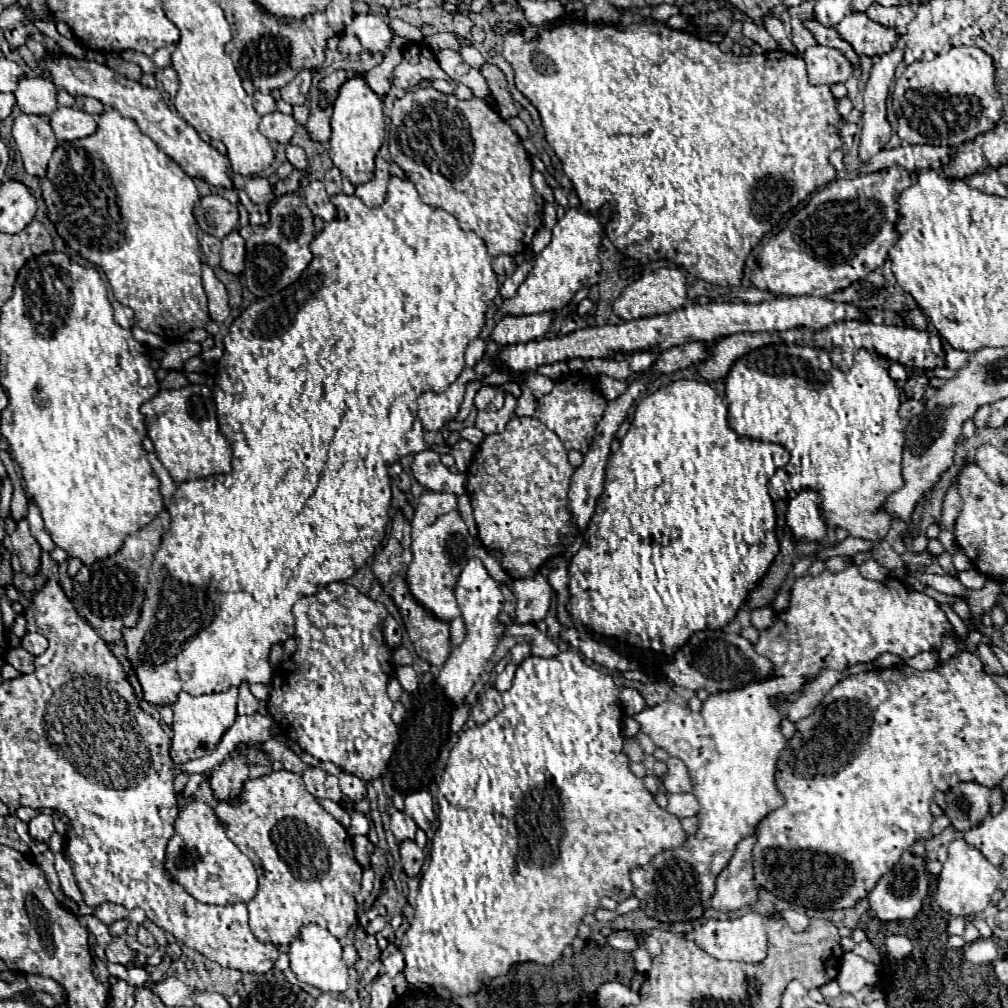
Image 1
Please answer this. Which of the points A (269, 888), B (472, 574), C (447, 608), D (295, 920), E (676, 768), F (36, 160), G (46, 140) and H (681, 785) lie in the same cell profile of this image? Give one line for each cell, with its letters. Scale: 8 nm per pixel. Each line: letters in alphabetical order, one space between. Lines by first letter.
A D
B
C
E H
F G

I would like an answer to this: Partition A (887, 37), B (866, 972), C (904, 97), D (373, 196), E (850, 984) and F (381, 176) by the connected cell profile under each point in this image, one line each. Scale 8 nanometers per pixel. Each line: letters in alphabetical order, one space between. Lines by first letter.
A
B E
C
D F

